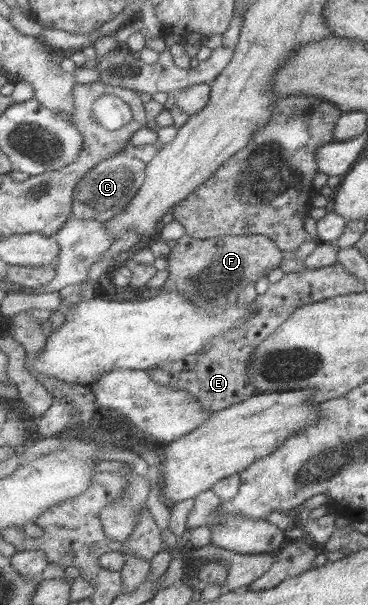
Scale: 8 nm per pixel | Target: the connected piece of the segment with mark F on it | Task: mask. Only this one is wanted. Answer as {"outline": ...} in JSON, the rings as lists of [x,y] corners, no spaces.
{"outline":[[[264,235],[227,236],[198,240],[183,236],[167,256],[169,281],[160,293],[181,292],[189,302],[203,307],[203,304],[233,307],[238,304],[240,292],[280,268],[285,252],[277,247],[277,242]]]}

